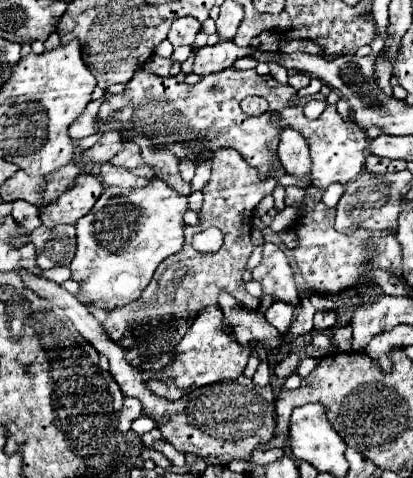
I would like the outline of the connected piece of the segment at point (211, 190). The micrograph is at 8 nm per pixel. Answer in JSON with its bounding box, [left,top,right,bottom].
[103,148,277,356]

